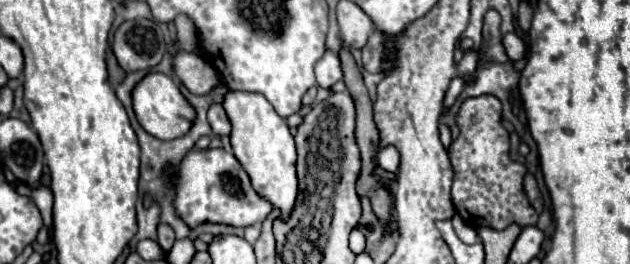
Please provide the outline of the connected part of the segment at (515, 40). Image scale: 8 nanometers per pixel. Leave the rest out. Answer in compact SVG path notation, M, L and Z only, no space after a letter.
M514 32L506 34L504 36L504 48L506 48L506 54L508 54L510 60L516 62L516 60L522 60L524 58L526 46L524 46L524 42L522 42L522 38L518 34L514 34Z

